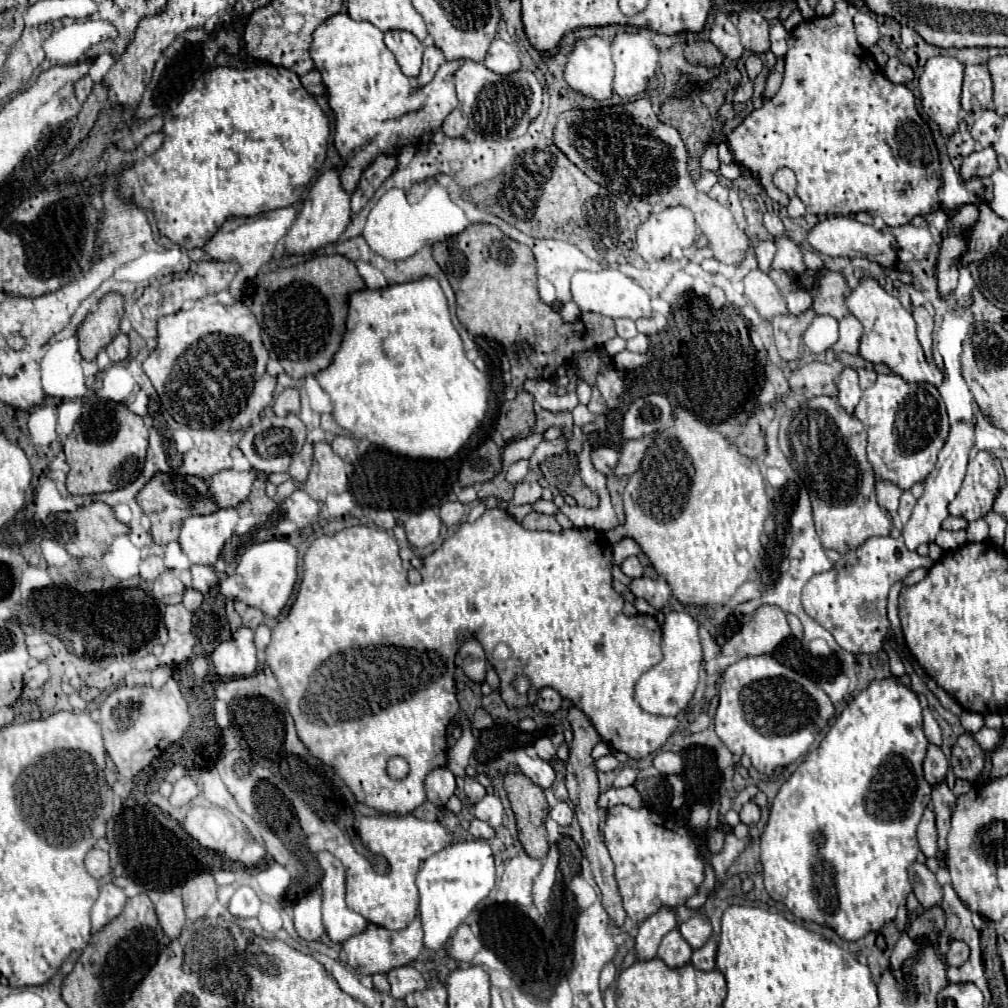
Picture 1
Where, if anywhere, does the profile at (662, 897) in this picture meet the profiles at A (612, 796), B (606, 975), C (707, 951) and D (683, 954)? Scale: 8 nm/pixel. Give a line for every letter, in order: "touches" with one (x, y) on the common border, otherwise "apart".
A: touches (627, 805)
B: apart
C: apart
D: apart

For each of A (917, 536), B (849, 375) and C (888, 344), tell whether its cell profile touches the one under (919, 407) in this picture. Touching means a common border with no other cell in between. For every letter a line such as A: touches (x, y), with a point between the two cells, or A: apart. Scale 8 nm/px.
A: touches (937, 454)
B: touches (858, 402)
C: touches (914, 382)

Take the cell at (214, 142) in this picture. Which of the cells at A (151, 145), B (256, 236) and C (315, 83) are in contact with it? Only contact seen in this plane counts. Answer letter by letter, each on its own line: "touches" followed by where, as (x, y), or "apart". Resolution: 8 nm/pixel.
A: touches (160, 147)
B: touches (246, 216)
C: touches (304, 87)

